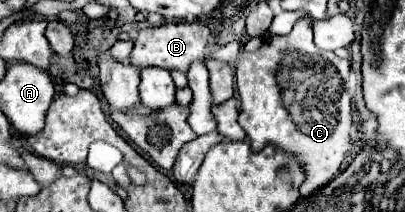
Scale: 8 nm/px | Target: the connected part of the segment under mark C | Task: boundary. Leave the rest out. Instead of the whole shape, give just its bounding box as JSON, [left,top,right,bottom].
[235,18,351,196]

